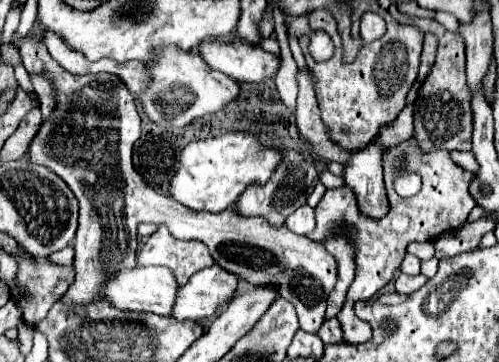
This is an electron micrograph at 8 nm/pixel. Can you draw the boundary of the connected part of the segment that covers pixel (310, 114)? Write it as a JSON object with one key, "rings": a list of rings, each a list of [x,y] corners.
{"rings":[[[297,71],[297,83],[299,83],[299,97],[297,97],[297,127],[303,139],[307,139],[311,143],[311,149],[315,155],[319,155],[321,159],[331,159],[331,161],[339,161],[345,163],[353,151],[343,151],[337,149],[335,143],[331,143],[323,121],[321,121],[321,113],[317,107],[317,99],[315,99],[315,91],[313,91],[313,81],[311,81],[311,71]]]}

